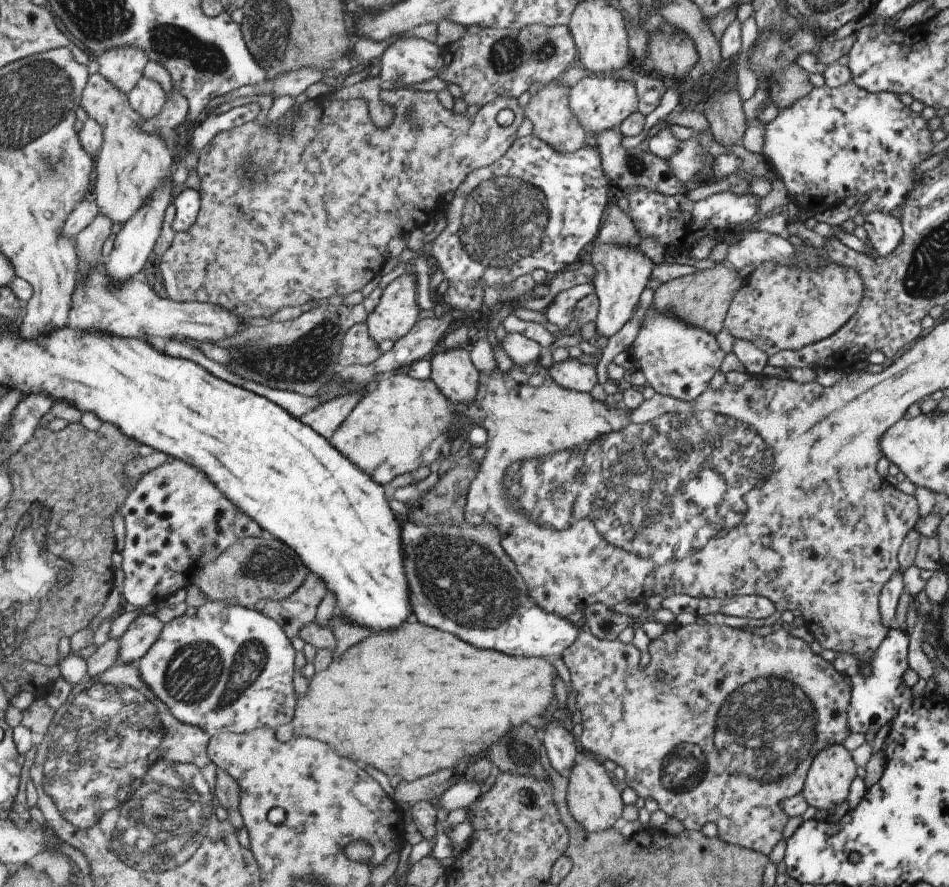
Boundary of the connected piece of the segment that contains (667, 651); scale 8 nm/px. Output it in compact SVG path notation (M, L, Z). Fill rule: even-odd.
M677 624L677 626L669 626L659 638L651 640L647 646L647 652L651 656L651 662L647 664L647 668L639 668L639 650L633 644L621 644L619 640L615 640L615 642L599 640L589 630L585 630L561 654L561 658L569 670L571 686L575 690L577 710L581 712L583 732L577 740L579 748L583 752L593 754L595 758L603 758L603 760L609 758L617 766L621 766L625 770L623 786L633 788L639 798L645 798L645 800L653 798L657 802L659 810L663 810L667 816L677 818L685 826L685 830L701 832L701 826L705 822L713 822L717 826L719 838L723 842L731 842L731 846L741 846L741 848L747 848L747 850L767 856L771 852L771 848L783 838L783 830L789 820L789 816L781 808L781 802L803 792L807 770L819 750L823 750L827 746L839 746L851 734L849 724L847 724L851 684L847 682L847 678L841 672L837 672L833 668L831 662L823 660L821 656L815 656L807 642L793 638L789 634L789 628L781 628L773 634L759 636L759 634L751 634L749 630L739 630L739 628L731 628L731 626L711 626L711 624L679 626ZM657 670L665 672L663 680L657 680L657 676L655 676Z

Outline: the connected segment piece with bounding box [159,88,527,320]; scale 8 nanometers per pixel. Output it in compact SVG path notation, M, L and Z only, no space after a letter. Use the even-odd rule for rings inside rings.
M381 90L379 98L385 104L391 104L395 108L395 120L389 128L379 128L373 118L371 118L371 102L367 100L307 100L307 106L303 108L303 112L299 116L285 116L283 120L277 122L269 122L267 120L267 112L271 108L271 96L249 96L249 98L237 98L231 100L219 108L213 108L213 112L219 116L223 112L229 112L235 106L243 106L243 104L259 104L261 112L259 116L243 126L237 126L233 130L227 132L219 132L201 152L199 152L199 164L197 164L197 174L201 178L201 196L203 196L203 208L199 214L197 224L191 226L191 230L175 234L175 242L173 246L165 252L165 256L161 256L161 274L163 274L163 284L167 288L167 296L177 300L177 302L203 302L203 304L217 304L217 306L225 306L227 310L239 314L241 318L271 318L273 314L277 314L281 308L285 306L301 306L301 304L311 304L323 298L331 298L335 294L351 294L355 290L365 288L375 276L381 274L385 260L389 258L389 246L393 242L393 238L403 238L405 234L411 234L415 228L423 228L425 224L429 224L431 220L437 222L439 214L443 214L443 204L445 204L445 194L447 192L457 192L467 180L469 174L473 174L475 170L481 168L489 168L495 162L499 162L501 158L505 158L505 154L509 154L509 150L519 142L519 126L523 124L523 120L527 118L527 108L519 104L517 98L497 98L495 102L483 106L475 116L465 116L465 114L457 114L453 110L447 110L441 100L437 98L437 92L415 92L415 90ZM409 108L415 110L413 118L407 120L407 112ZM503 108L509 108L515 112L515 122L509 128L503 128L497 122L497 116ZM285 126L287 130L291 128L291 132L283 132L279 136L279 128Z

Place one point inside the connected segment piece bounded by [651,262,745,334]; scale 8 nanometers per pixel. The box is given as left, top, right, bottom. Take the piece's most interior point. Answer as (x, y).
(702, 299)

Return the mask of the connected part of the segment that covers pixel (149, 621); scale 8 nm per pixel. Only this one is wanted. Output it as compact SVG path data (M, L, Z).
M139 616L121 636L121 664L135 664L143 660L161 638L165 626L167 624L157 616Z

